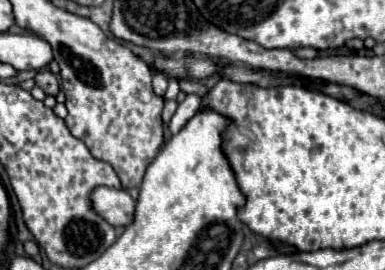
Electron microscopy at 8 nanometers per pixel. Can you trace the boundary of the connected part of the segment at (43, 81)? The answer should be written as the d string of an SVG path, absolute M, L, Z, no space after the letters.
M40 70L38 74L36 74L36 84L46 92L46 94L50 94L50 96L56 96L58 94L58 80L56 80L56 76L50 72L50 70Z

